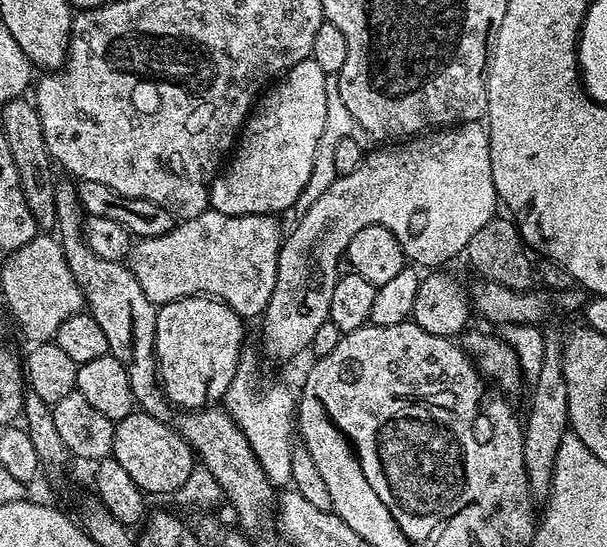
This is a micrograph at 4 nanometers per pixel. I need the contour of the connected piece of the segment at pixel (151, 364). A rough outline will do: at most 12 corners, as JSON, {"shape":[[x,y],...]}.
{"shape":[[72,180],[55,233],[134,402],[169,421],[155,351],[158,306],[128,264],[87,247]]}

